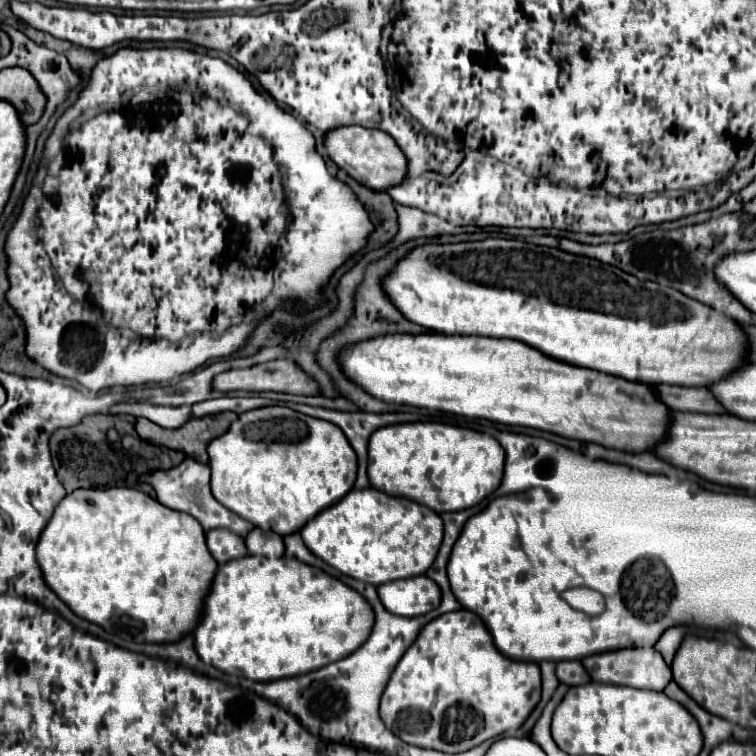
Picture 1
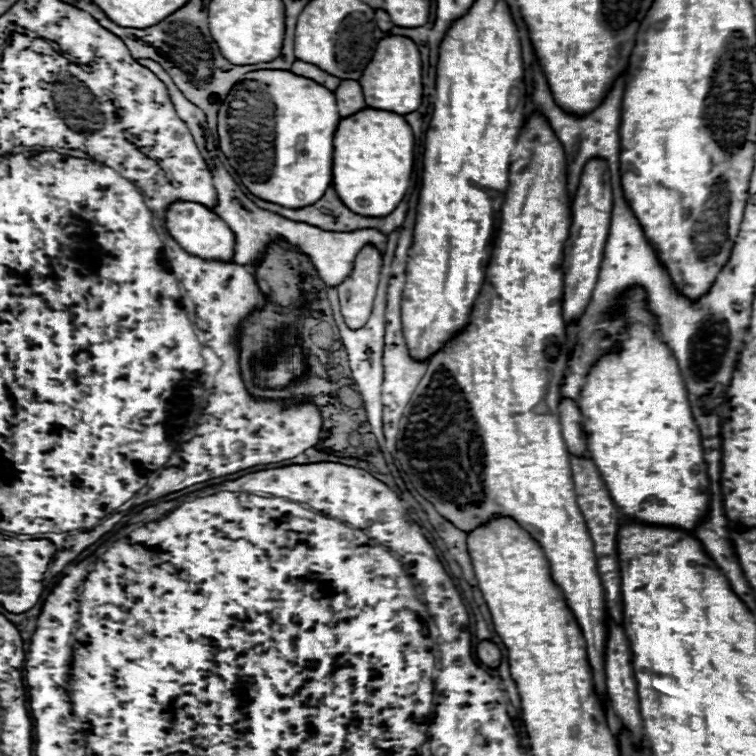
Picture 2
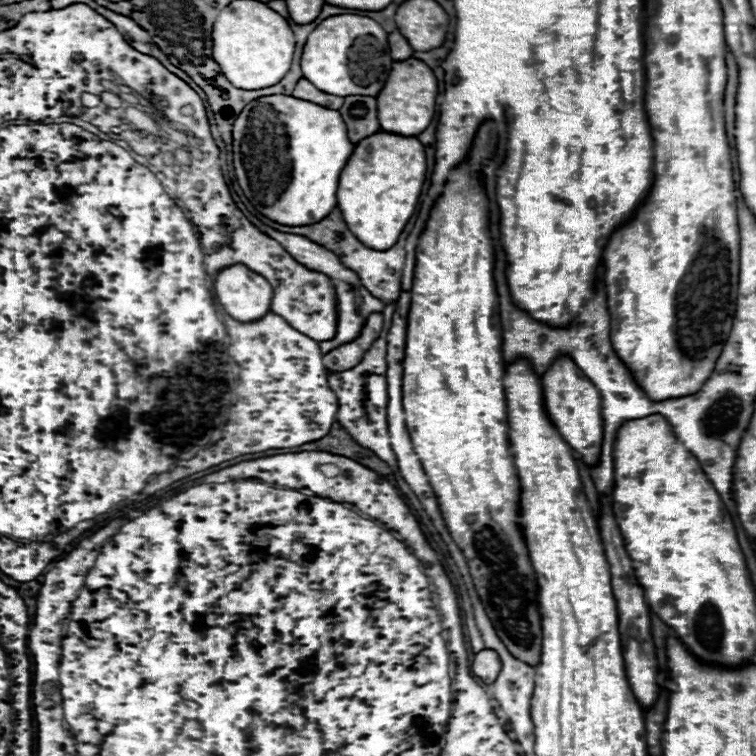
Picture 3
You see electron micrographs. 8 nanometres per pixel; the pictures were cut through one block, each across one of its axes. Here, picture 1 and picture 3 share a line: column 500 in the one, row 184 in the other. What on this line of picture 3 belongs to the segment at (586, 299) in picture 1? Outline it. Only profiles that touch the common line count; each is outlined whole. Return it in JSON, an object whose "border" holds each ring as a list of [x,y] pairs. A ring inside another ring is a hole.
{"border":[[[264,96],[244,106],[234,122],[232,138],[238,184],[260,214],[284,226],[308,226],[336,208],[338,178],[354,152],[338,110],[324,110],[324,106],[312,106],[312,102],[300,102],[292,96]]]}

